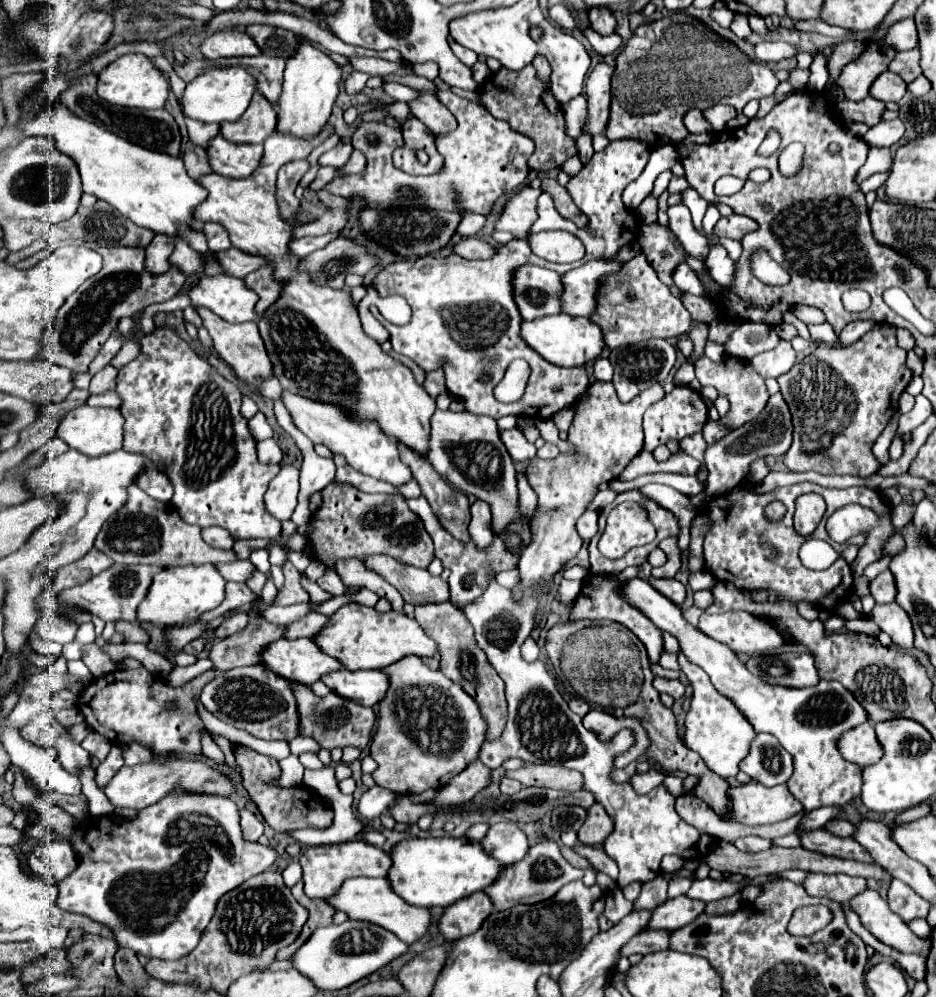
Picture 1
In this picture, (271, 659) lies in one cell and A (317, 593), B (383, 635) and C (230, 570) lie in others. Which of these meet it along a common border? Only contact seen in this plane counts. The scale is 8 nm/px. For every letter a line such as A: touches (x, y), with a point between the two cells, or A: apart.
A: apart
B: touches (328, 653)
C: apart

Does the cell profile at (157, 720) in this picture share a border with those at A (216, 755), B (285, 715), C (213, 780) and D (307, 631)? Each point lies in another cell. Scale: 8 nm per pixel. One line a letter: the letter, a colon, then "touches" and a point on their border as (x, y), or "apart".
A: touches (201, 741)
B: touches (206, 684)
C: touches (182, 755)
D: apart

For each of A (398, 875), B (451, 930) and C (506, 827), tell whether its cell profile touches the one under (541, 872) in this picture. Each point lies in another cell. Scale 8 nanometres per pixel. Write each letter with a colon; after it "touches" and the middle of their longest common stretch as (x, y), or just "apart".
A: touches (495, 879)
B: touches (490, 900)
C: touches (519, 861)

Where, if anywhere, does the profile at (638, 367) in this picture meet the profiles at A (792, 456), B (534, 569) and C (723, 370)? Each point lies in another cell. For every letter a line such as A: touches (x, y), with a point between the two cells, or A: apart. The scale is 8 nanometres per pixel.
A: apart
B: touches (634, 396)
C: apart

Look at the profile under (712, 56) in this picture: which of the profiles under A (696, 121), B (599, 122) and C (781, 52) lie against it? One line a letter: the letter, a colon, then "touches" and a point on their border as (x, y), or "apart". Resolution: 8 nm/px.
A: touches (683, 115)
B: touches (610, 98)
C: touches (761, 62)

